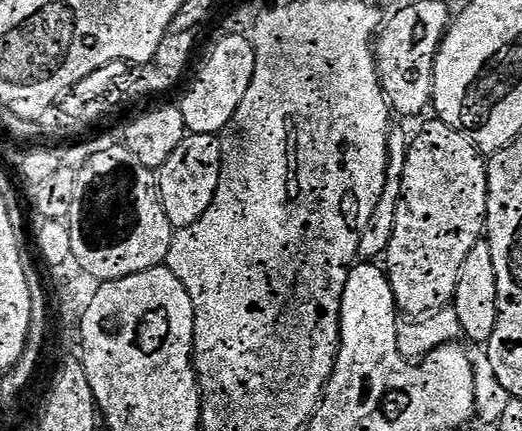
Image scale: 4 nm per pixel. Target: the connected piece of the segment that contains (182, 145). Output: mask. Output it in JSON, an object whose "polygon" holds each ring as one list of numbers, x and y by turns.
{"polygon":[[186,134,185,139,179,141,179,149,175,149,175,153,171,153,171,157,167,157,167,161,159,168,155,179,167,221,171,221,174,229,195,225,199,217,207,213,215,197,215,189,219,189,220,176,220,138,216,135]]}

